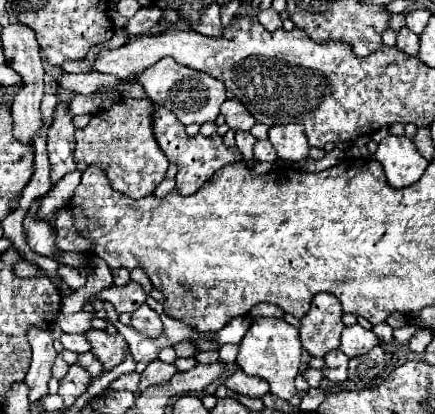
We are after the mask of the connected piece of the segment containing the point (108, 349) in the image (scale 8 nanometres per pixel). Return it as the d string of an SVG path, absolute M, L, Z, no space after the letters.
M91 328L85 338L91 344L91 354L103 364L103 372L113 370L117 364L123 362L123 352L127 348L127 342L121 336L111 336L105 330Z

